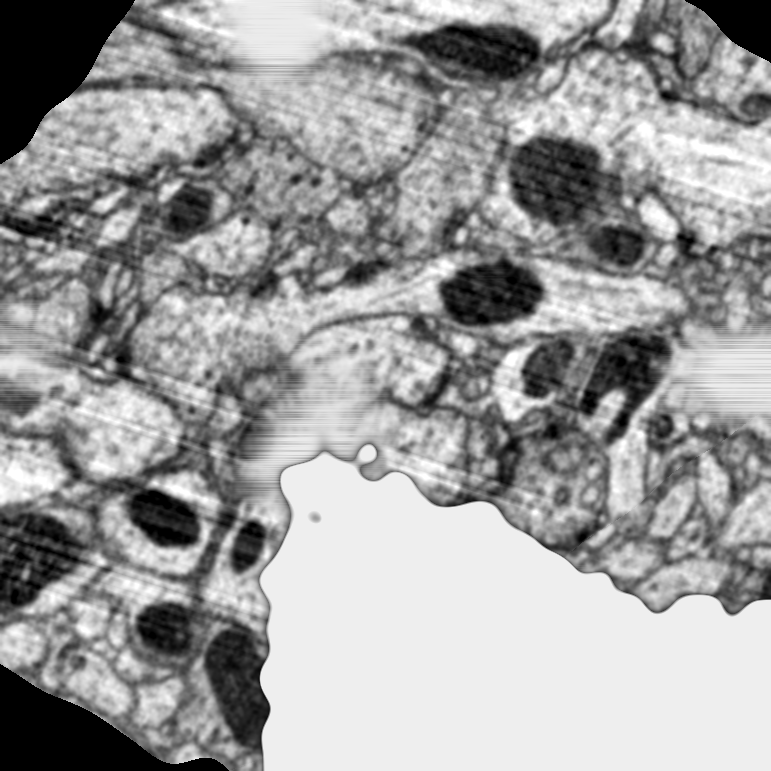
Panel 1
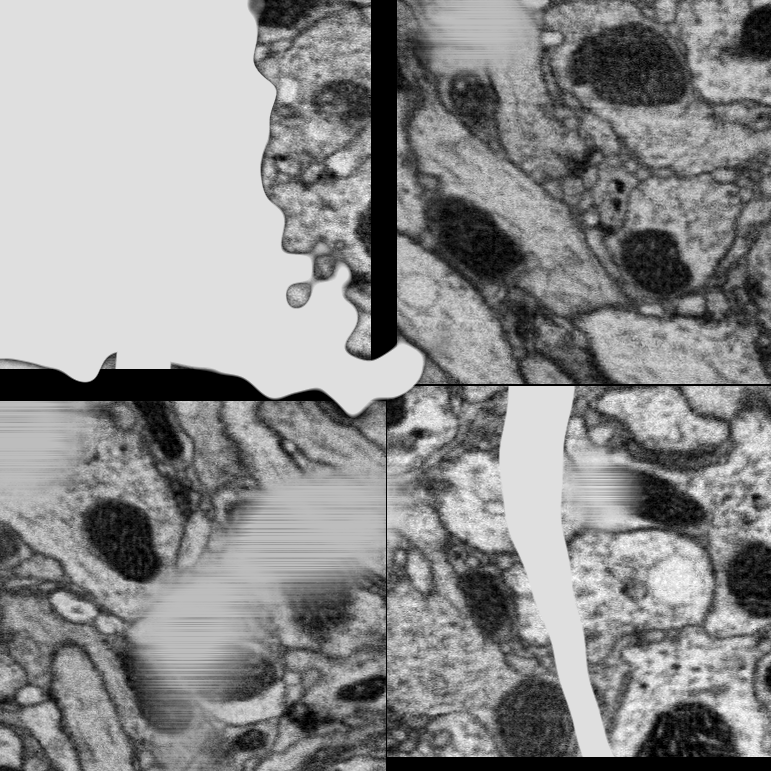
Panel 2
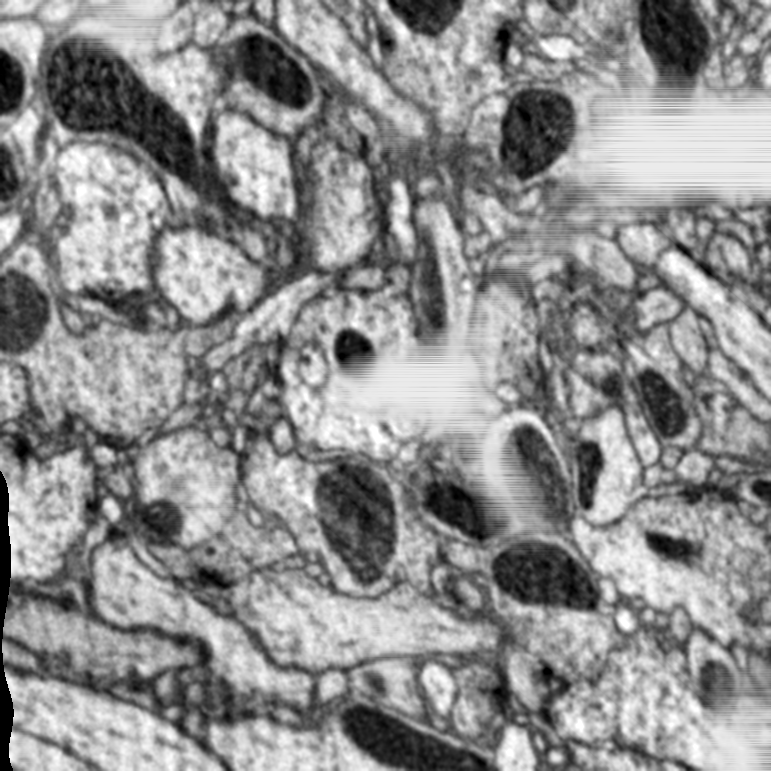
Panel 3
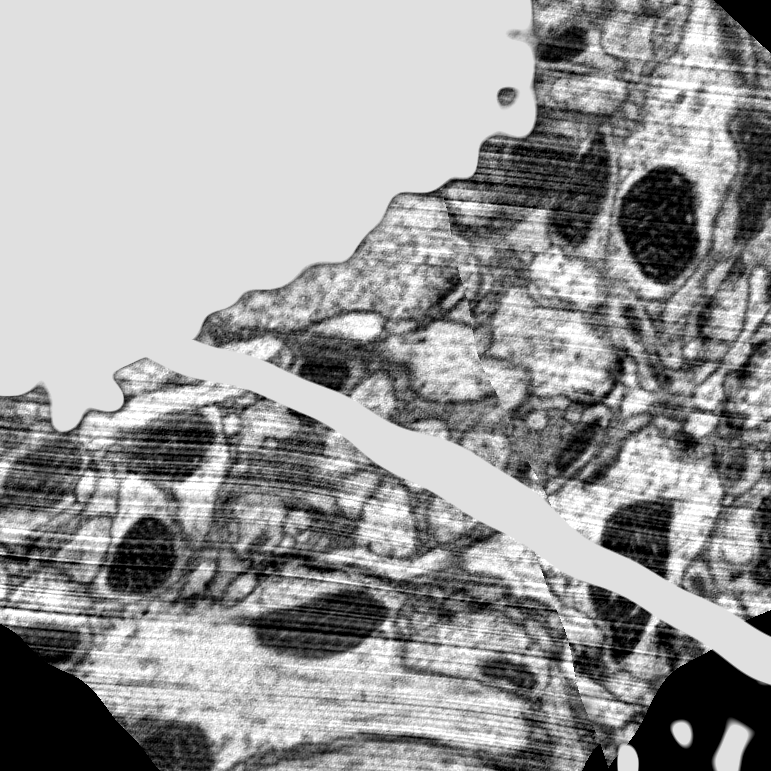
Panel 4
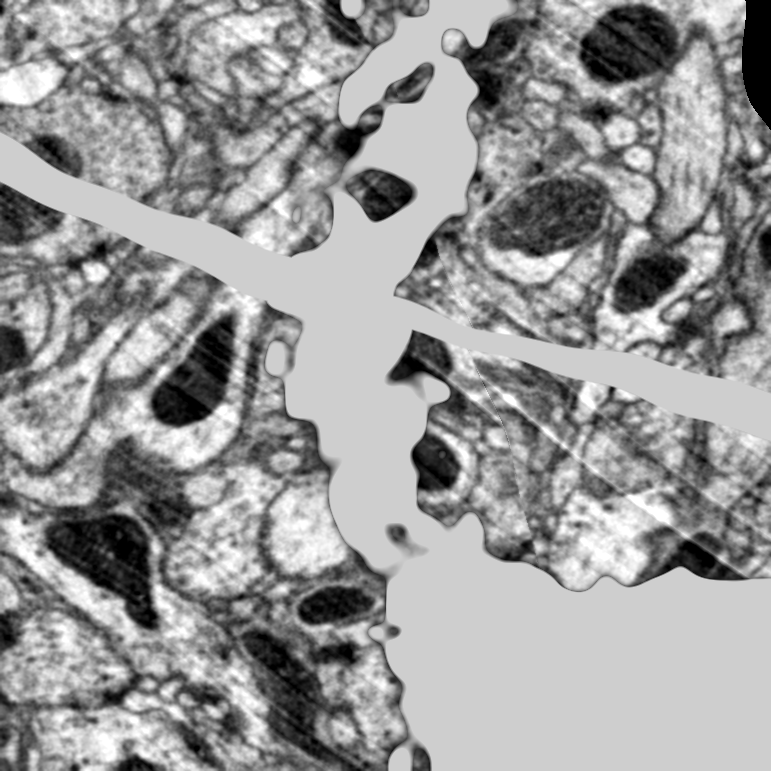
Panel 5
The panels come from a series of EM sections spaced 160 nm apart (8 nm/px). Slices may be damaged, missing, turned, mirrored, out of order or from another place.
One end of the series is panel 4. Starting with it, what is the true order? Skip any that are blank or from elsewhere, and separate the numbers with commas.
4, 5, 2, 3, 1

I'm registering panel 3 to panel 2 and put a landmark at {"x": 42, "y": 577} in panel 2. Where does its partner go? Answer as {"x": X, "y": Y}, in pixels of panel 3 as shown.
{"x": 670, "y": 650}

